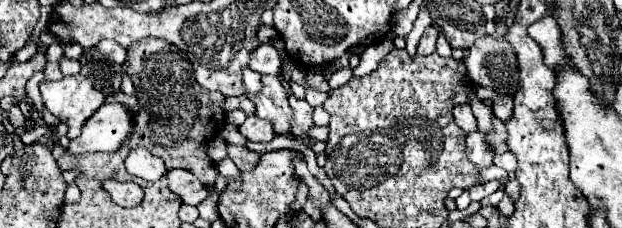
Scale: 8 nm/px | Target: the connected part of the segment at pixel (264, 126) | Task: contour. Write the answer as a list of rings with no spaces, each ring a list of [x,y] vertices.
[[[250,115],[240,127],[238,131],[242,133],[242,137],[246,137],[248,141],[272,141],[274,139],[274,129],[268,121],[256,117],[256,115]]]

